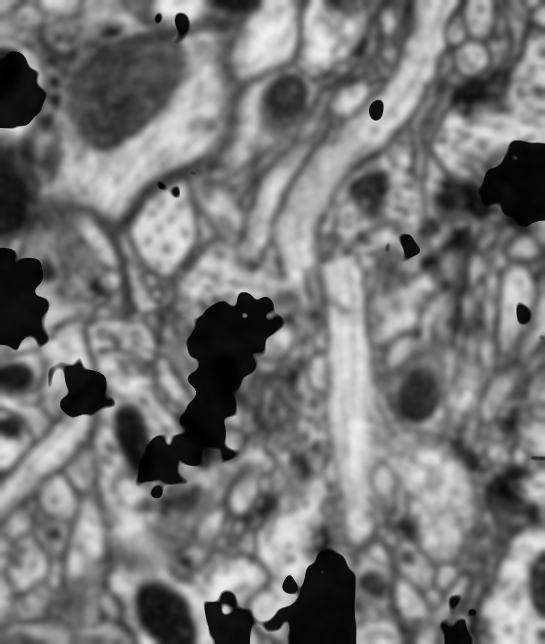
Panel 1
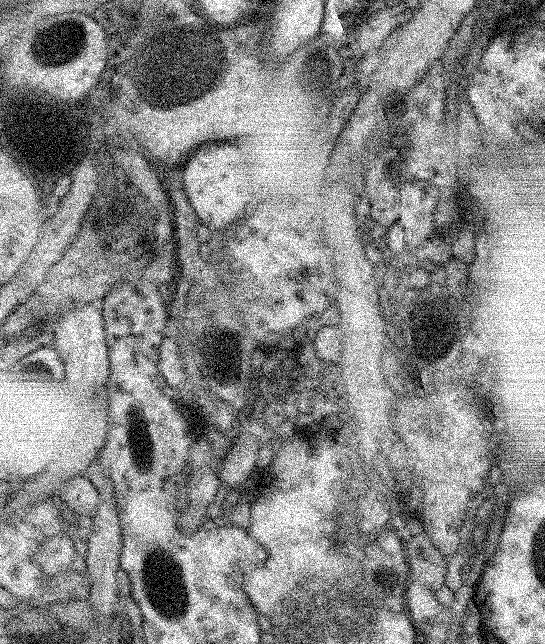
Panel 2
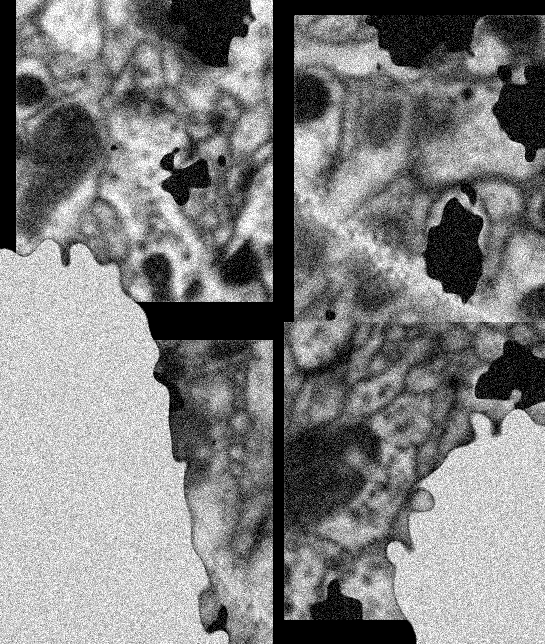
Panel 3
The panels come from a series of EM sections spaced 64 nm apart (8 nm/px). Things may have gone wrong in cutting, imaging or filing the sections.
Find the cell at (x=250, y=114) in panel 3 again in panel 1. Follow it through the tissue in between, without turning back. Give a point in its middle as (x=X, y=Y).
(x=243, y=494)

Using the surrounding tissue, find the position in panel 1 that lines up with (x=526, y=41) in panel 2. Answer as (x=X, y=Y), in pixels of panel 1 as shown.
(x=480, y=108)

